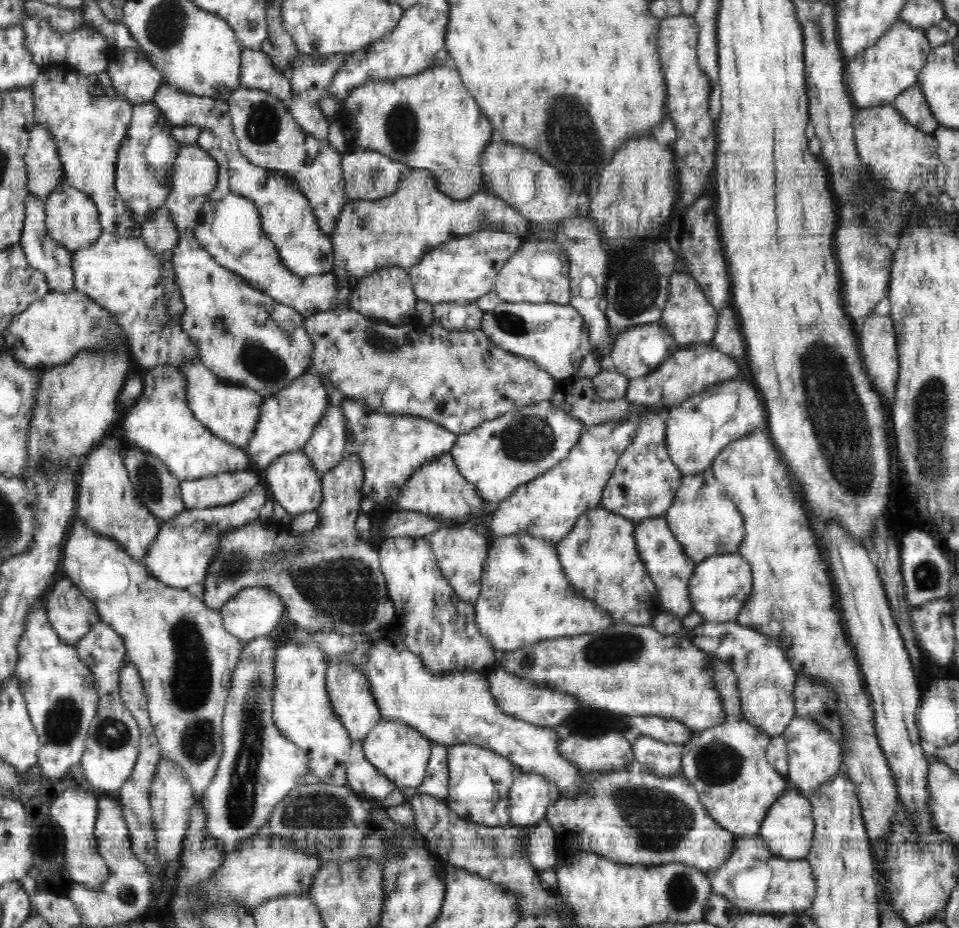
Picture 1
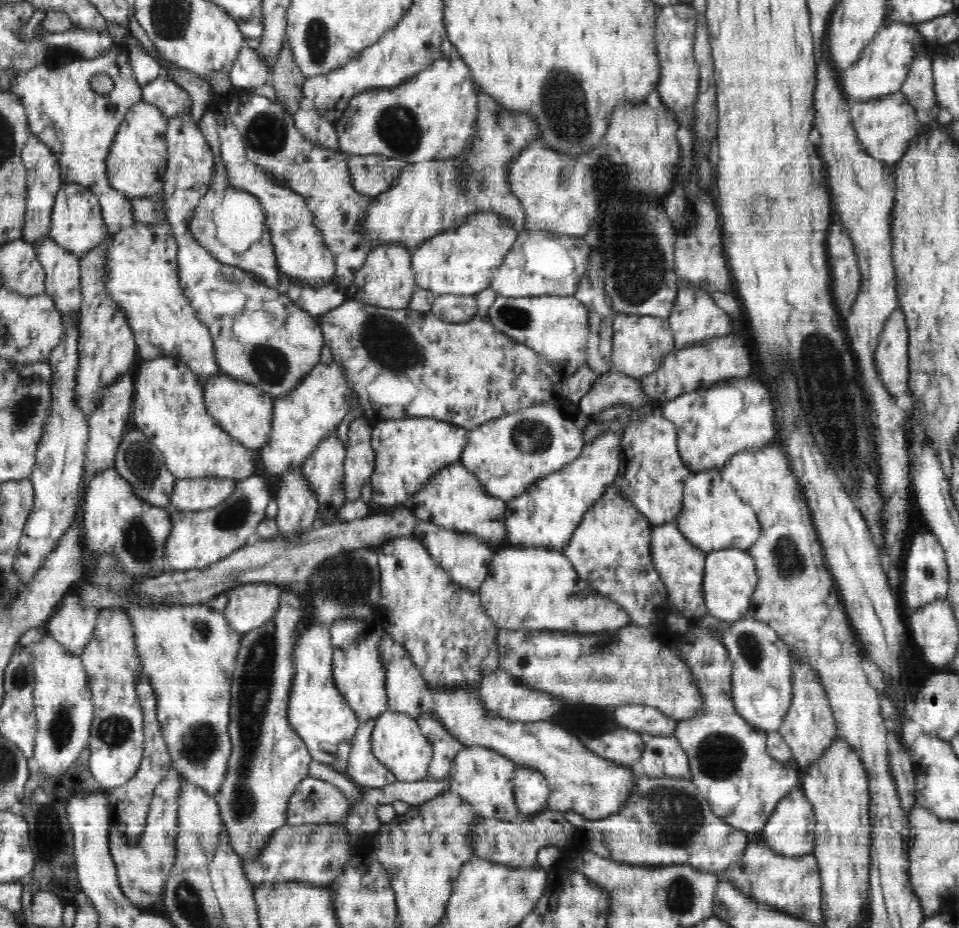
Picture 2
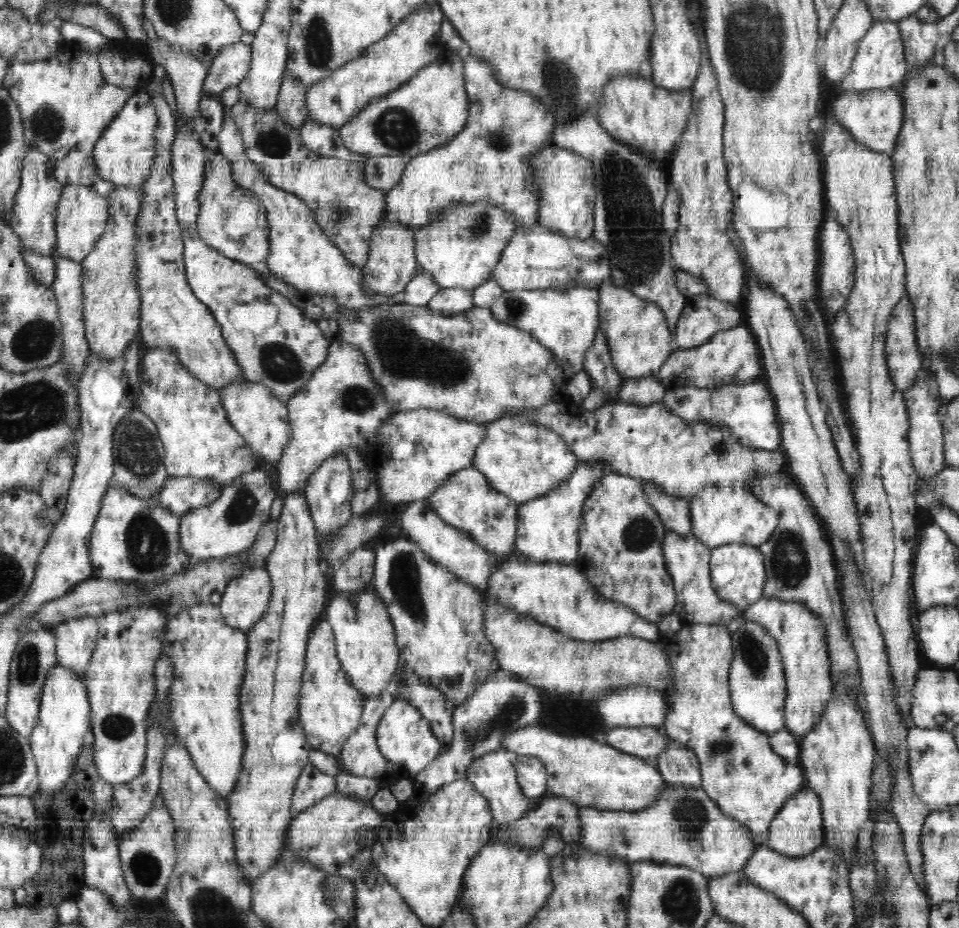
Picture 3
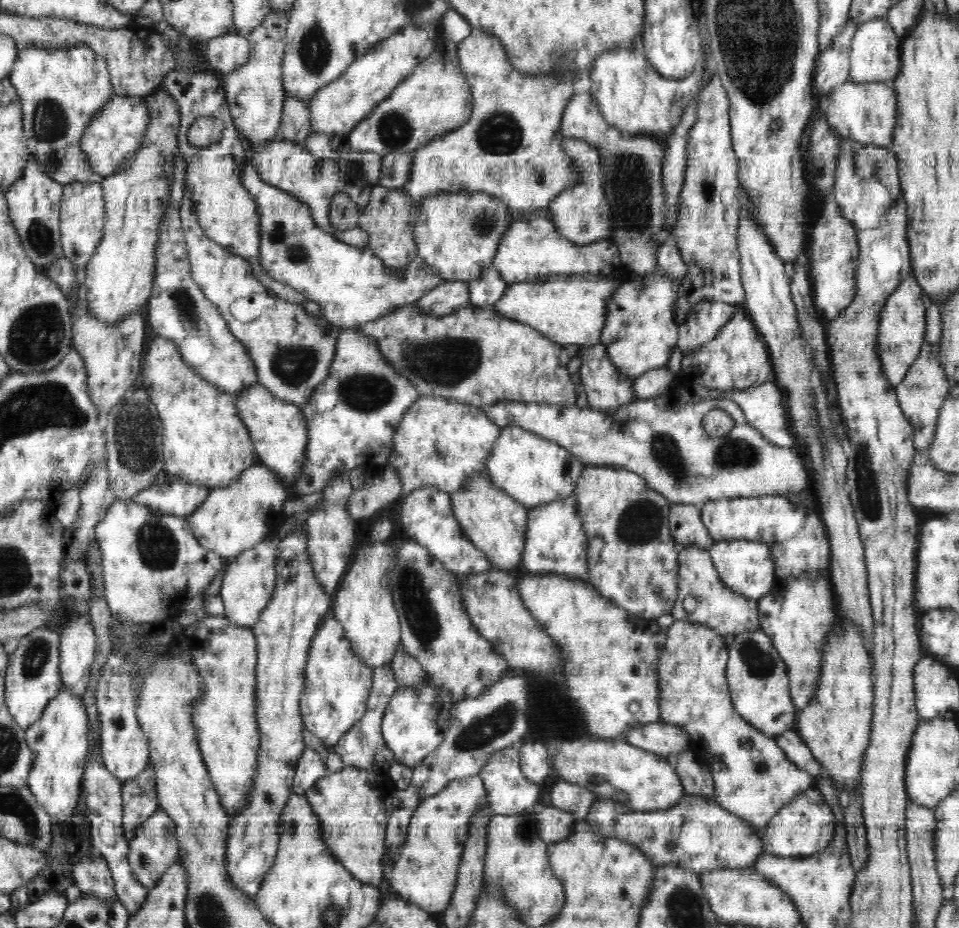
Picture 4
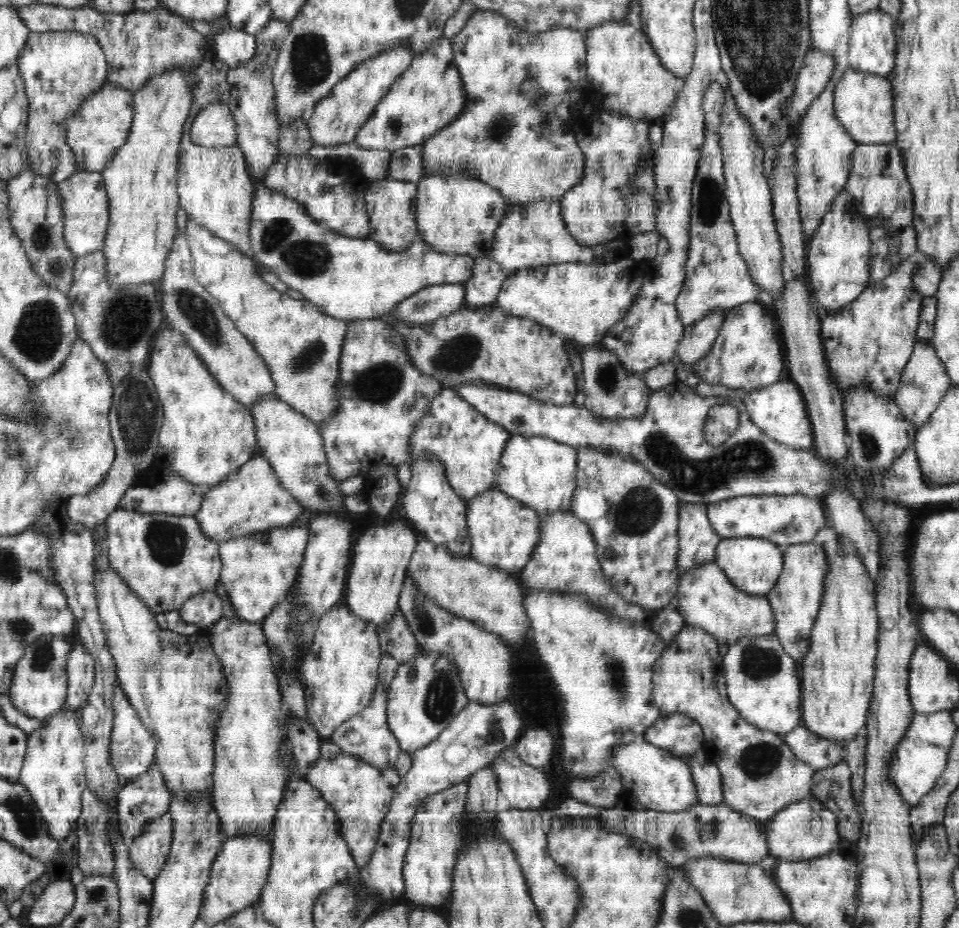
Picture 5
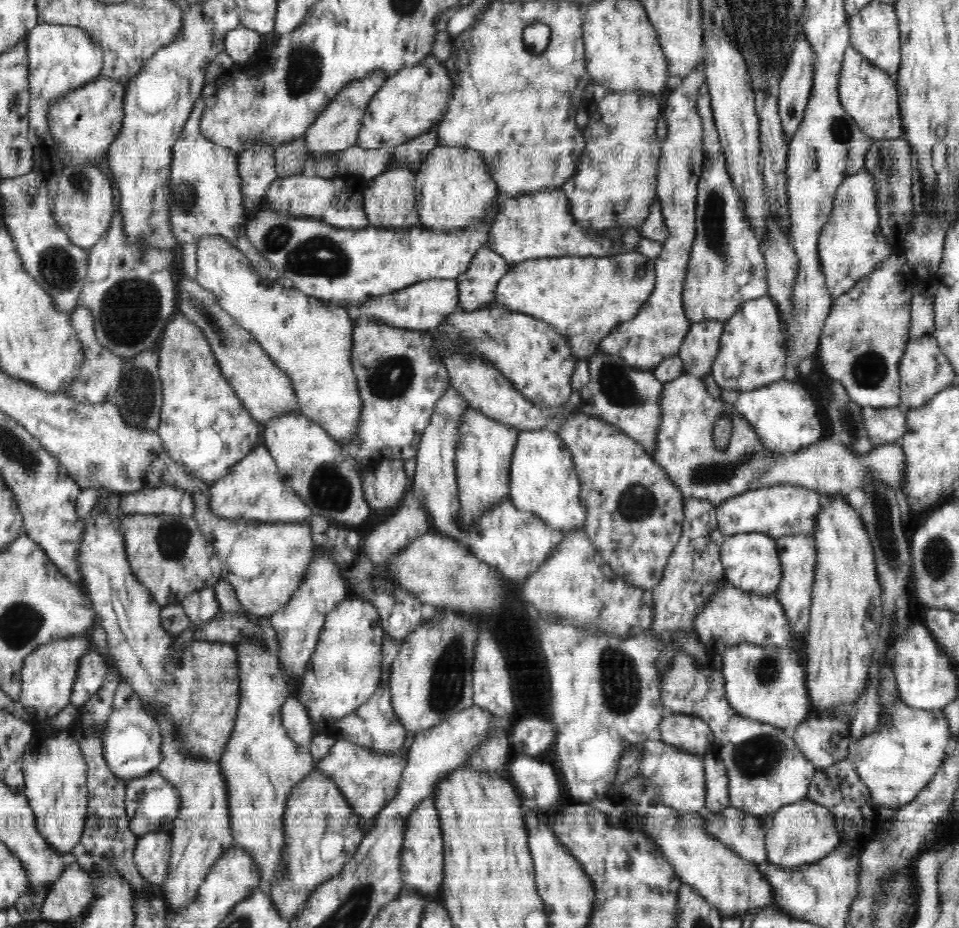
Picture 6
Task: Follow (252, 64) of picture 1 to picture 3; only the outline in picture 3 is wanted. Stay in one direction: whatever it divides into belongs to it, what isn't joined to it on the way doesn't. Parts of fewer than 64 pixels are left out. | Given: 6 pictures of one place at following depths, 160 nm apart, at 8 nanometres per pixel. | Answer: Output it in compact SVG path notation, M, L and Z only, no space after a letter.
M242 41L228 44L212 60L203 82L203 92L218 96L225 88L237 86L246 78L250 64L250 45Z

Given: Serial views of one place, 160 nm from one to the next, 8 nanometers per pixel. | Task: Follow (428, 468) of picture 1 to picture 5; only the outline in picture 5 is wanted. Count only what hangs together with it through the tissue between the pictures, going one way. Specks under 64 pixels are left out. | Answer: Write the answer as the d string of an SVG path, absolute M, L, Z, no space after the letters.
M492 488L467 501L466 520L471 540L471 558L501 571L522 570L530 560L541 535L539 514L522 501Z

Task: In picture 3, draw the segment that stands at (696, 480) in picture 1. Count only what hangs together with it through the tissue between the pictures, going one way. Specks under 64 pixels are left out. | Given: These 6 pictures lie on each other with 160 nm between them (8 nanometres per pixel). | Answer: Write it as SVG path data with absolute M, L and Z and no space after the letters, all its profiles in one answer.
M742 484L702 487L690 503L691 534L711 549L728 543L758 546L766 542L777 528L780 513L758 500Z

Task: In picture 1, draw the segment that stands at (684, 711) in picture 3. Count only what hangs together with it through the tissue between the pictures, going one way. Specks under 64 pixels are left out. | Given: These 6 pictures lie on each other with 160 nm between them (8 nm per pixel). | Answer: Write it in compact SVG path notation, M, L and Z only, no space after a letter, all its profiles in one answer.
M711 653L708 654L709 665L715 673L715 688L723 701L722 707L726 713L726 721L722 725L707 730L693 732L690 740L683 745L680 774L694 785L702 806L722 828L733 832L736 836L756 835L760 830L762 821L766 818L768 809L778 798L784 795L787 777L782 776L776 767L767 761L766 750L770 744L771 736L747 722L742 714L738 678L734 674L734 670L716 659Z

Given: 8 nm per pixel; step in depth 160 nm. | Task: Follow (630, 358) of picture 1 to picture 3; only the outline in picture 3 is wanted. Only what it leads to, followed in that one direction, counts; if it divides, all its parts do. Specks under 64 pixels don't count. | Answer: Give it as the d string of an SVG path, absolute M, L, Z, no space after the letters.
M608 278L608 280L603 280L602 286L600 286L599 318L599 328L606 333L613 365L618 371L618 374L623 378L635 379L651 375L655 376L674 349L671 344L672 331L670 331L664 313L662 313L655 304L634 296L634 294L625 288L614 286L610 278Z

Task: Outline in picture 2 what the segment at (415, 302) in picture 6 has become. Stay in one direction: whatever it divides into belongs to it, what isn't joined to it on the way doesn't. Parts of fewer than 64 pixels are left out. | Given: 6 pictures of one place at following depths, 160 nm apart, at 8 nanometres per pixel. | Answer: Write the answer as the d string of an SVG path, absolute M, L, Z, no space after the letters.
M442 294L436 297L430 312L446 323L459 324L476 318L477 310L475 295Z

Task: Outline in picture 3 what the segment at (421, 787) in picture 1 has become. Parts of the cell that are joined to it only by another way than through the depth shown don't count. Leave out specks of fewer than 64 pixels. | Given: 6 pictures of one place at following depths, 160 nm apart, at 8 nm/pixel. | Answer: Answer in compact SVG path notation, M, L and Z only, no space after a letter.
M408 667L396 672L392 685L396 685L402 699L418 708L426 721L430 722L430 731L440 741L439 754L442 754L453 739L452 716L457 706L450 703L436 688L424 684L422 678Z

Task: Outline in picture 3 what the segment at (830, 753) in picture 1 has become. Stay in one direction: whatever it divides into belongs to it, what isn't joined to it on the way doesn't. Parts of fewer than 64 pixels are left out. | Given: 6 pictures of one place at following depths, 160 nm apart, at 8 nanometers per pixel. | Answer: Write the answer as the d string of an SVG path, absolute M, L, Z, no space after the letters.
M763 596L750 604L743 612L743 618L745 621L764 625L778 643L787 683L784 729L801 740L817 728L823 718L822 712L833 696L834 685L824 623L817 614L797 600L778 600Z

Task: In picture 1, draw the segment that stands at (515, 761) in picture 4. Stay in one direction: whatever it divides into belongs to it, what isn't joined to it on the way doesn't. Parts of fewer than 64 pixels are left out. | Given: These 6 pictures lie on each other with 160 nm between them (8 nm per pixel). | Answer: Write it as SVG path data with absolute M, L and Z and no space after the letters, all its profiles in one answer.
M462 743L447 745L449 796L447 804L455 815L482 826L503 826L509 822L509 793L518 773L505 756L481 746Z

